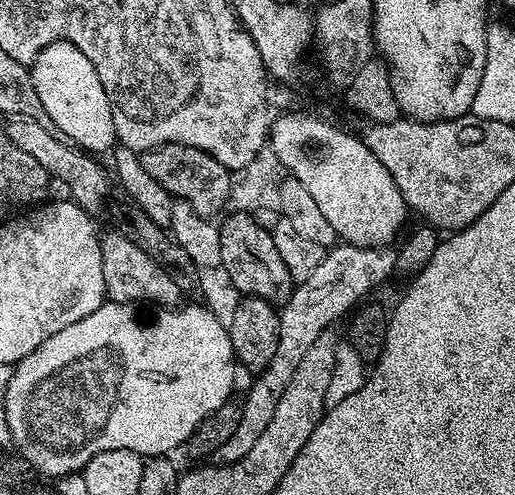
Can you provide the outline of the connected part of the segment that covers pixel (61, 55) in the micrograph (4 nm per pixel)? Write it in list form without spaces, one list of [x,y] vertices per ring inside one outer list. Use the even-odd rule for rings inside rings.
[[[69,41],[51,43],[33,60],[31,70],[39,100],[62,138],[90,155],[108,154],[118,144],[107,91],[103,91],[103,83],[99,83],[99,75],[95,75],[91,59],[87,59],[79,47]]]

